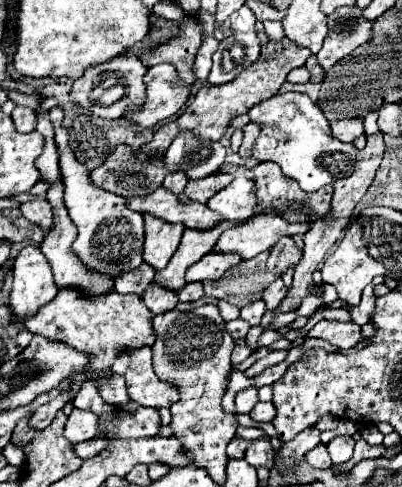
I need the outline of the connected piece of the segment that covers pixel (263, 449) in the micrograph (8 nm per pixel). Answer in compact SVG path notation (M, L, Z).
M257 438L249 442L249 448L245 452L245 460L251 466L263 466L267 470L273 468L273 448L269 444L269 438Z

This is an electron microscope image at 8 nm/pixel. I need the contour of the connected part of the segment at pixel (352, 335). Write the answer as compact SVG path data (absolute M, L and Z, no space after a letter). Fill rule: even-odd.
M321 320L317 322L307 336L323 338L337 348L353 348L361 342L361 326L355 322L337 322L337 320Z

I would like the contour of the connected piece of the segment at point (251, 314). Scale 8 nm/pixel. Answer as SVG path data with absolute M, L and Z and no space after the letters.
M255 300L255 302L241 308L241 318L247 320L251 326L257 326L261 316L263 316L263 302L261 300Z

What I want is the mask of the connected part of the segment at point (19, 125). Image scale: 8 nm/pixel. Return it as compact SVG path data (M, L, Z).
M17 106L17 108L13 110L11 118L13 118L13 124L15 124L15 130L17 130L17 132L21 132L21 134L33 132L37 116L35 116L35 112L33 112L31 108L23 108L23 106Z

